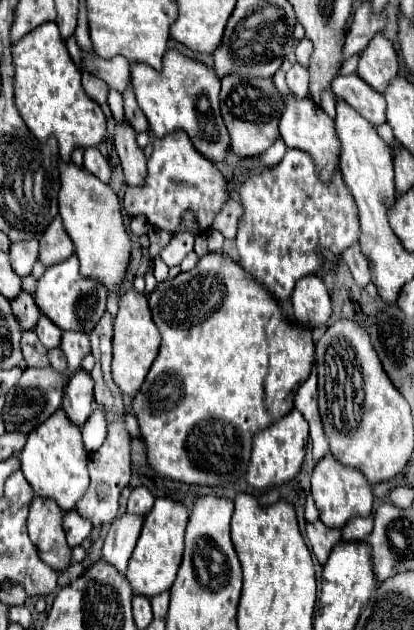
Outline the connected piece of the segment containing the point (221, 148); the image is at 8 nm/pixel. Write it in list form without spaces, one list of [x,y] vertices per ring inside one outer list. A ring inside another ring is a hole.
[[[166,51],[162,71],[152,69],[150,65],[136,63],[130,69],[130,85],[136,93],[138,105],[148,117],[150,131],[156,139],[172,133],[186,131],[194,147],[208,159],[224,161],[228,151],[228,133],[220,117],[220,77],[206,67],[204,63],[182,55],[180,51]]]

